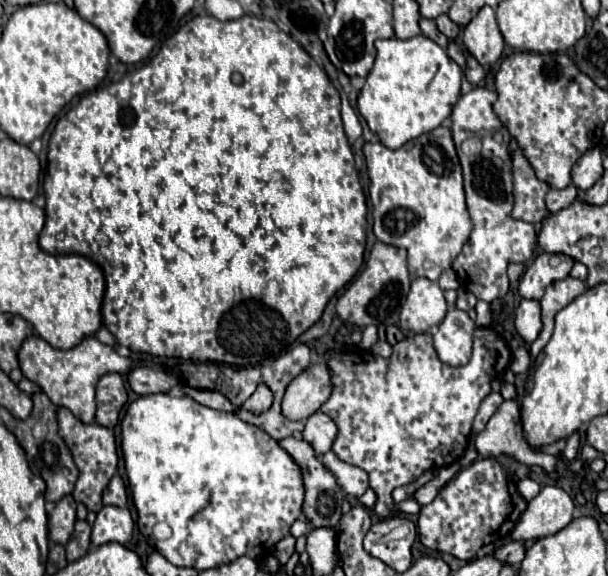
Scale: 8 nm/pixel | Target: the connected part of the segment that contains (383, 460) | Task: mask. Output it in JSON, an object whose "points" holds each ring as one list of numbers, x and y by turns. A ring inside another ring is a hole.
{"points":[[479,327,473,339,475,339,475,347,471,361,463,367,449,367,441,363,433,351,429,333,413,335,397,343,389,359,363,355,357,351,343,353,339,357,335,353,327,353,327,361,331,361,331,371,333,371,333,379,331,379,333,393,323,403,321,411,327,413,339,427,339,435,335,439,333,451,337,453,337,457,341,457,341,461,357,465,369,473,371,489,375,489,379,497,373,511,379,517,395,513,395,505,391,501,391,491,395,487,403,487,415,481,425,469,439,469,463,457,479,405,483,397,491,393,491,379,493,373,497,373,499,355,511,357,505,339,491,327],[361,431,371,431,371,441,365,441]]}

